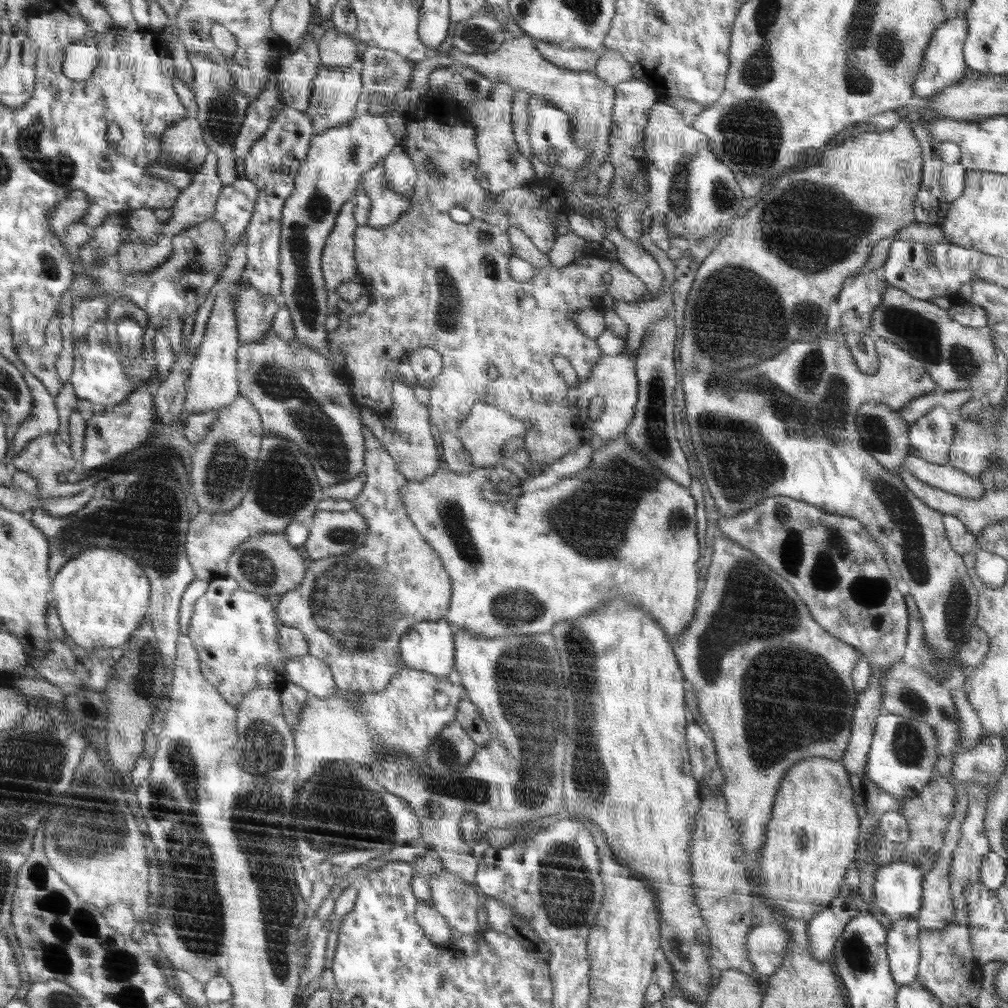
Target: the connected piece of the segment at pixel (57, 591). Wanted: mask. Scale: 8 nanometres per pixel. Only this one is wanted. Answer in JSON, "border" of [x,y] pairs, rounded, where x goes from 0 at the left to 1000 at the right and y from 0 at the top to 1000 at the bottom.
{"border":[[[85,544],[57,567],[53,580],[53,600],[65,630],[81,643],[99,645],[123,640],[146,614],[151,589],[148,572],[133,554],[119,546]]]}

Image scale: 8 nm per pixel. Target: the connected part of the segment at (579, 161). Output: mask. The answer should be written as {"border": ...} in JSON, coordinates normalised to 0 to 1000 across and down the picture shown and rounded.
{"border":[[[527,96],[524,105],[525,140],[530,155],[547,166],[554,164],[573,170],[584,157],[584,147],[570,142],[566,115],[538,96]]]}

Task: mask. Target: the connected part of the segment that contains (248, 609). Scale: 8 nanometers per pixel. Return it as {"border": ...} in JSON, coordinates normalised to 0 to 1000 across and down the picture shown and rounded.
{"border":[[[232,572],[207,576],[207,583],[198,594],[189,614],[187,631],[195,645],[199,668],[222,692],[235,701],[244,687],[259,681],[280,678],[282,650],[276,641],[276,621],[272,602],[266,593],[241,584]]]}

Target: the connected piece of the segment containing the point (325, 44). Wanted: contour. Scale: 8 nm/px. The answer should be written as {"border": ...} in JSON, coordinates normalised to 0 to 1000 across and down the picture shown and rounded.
{"border":[[[333,27],[325,29],[314,42],[317,64],[327,68],[352,65],[355,60],[354,44],[356,42],[353,32],[343,34]]]}

